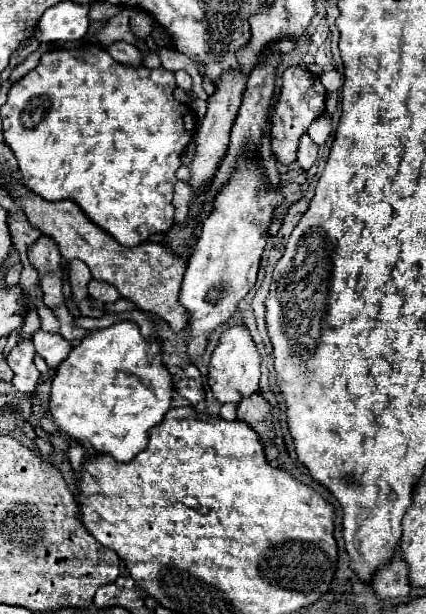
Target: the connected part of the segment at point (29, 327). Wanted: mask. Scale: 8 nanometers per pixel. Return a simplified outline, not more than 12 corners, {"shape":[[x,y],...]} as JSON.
{"shape":[[35,309],[29,311],[19,343],[31,341],[33,333],[41,329]]}

